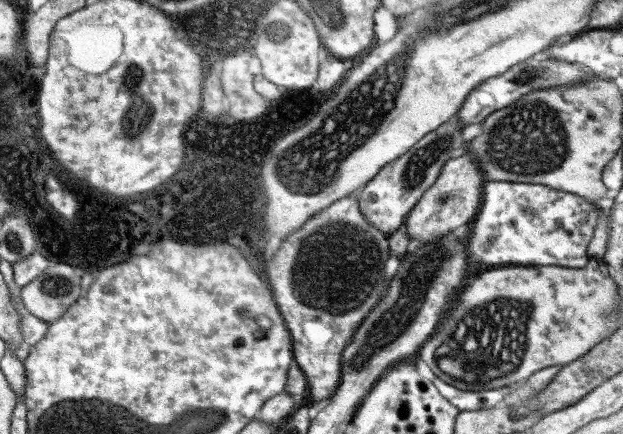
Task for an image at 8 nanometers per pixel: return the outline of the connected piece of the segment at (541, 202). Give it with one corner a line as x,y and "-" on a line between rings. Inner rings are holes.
484,181
479,208
469,226
468,258
474,265
557,266
580,269
588,264
586,247
592,239
596,218
600,213
598,201
586,201
579,195
558,191
544,184

